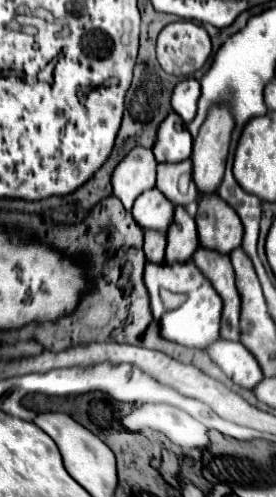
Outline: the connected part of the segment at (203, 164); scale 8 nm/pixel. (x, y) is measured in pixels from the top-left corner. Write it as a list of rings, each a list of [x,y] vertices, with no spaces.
[[[223,106],[211,108],[207,120],[199,130],[199,136],[193,142],[193,154],[191,154],[193,182],[197,186],[199,196],[215,194],[223,180],[231,130],[233,120],[227,108]]]

